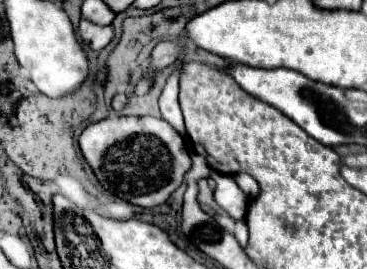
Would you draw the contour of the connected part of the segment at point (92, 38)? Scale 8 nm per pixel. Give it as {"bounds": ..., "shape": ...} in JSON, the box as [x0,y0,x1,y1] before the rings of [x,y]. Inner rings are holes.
{"bounds":[79,21,113,51],"shape":[[[79,21],[79,37],[93,49],[93,51],[101,51],[111,39],[113,39],[113,27],[99,27],[99,25],[91,25],[89,21]]]}

